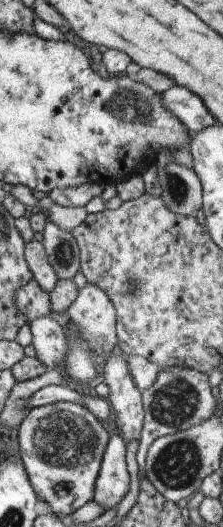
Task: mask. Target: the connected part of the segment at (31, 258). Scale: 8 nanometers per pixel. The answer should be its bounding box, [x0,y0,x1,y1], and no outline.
[23,239,57,294]

